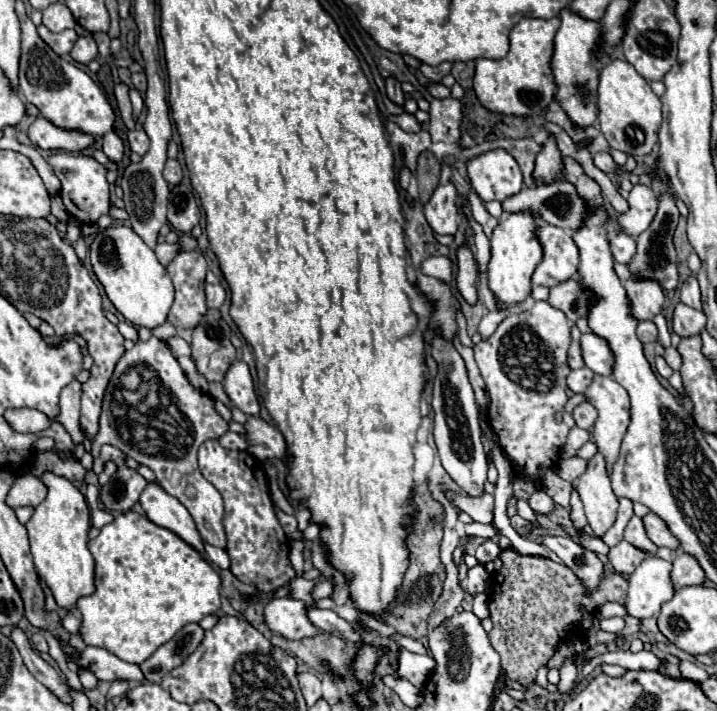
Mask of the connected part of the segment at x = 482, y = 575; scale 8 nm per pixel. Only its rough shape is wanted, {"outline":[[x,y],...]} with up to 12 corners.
{"outline":[[477,563],[467,573],[467,591],[483,593],[489,571]]}

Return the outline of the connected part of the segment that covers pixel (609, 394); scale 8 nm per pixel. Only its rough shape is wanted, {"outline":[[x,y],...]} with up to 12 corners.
{"outline":[[595,375],[583,395],[599,411],[593,439],[607,469],[627,431],[629,395]]}

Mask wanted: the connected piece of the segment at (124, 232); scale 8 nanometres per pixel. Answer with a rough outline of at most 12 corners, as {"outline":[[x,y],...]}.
{"outline":[[131,227],[99,231],[91,265],[131,325],[155,329],[169,273]]}

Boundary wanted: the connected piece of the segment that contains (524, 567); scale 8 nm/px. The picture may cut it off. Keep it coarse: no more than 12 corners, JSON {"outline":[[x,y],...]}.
{"outline":[[501,551],[489,641],[525,687],[587,611],[625,601],[605,573],[589,591],[553,559]]}

